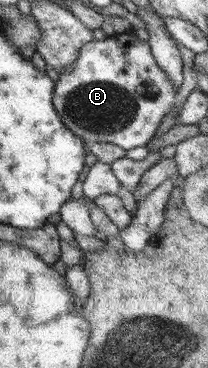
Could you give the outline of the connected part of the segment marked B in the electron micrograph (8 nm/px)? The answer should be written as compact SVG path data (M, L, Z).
M122 33L92 41L80 49L78 59L66 67L55 82L52 104L62 123L85 142L113 143L122 149L132 149L146 144L155 137L166 113L176 103L177 91L174 82L156 63L148 43L138 39L135 33Z

